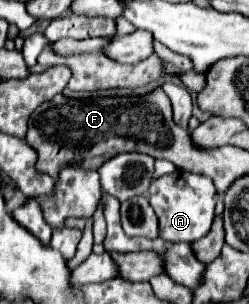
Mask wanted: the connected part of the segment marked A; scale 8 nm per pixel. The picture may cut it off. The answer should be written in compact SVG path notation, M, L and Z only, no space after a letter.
M177 170L161 176L149 186L149 204L159 218L159 236L169 242L195 242L203 238L213 222L213 210L217 202L217 190L207 176Z

